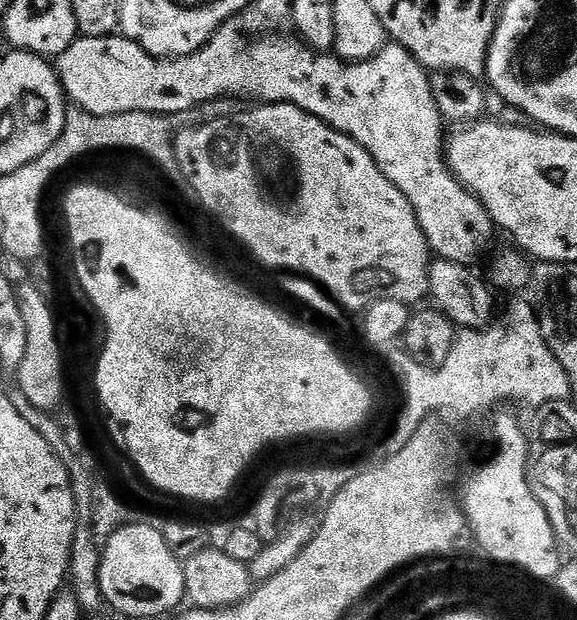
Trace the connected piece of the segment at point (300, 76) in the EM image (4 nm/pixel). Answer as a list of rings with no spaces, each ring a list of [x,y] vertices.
[[[236,20],[224,22],[216,29],[215,36],[201,50],[188,54],[184,58],[155,58],[153,54],[147,54],[137,42],[123,36],[113,36],[111,38],[86,38],[80,36],[77,37],[75,42],[70,44],[70,48],[66,48],[66,52],[62,52],[59,58],[55,59],[56,73],[60,75],[60,85],[63,86],[65,95],[71,101],[73,98],[76,101],[73,103],[79,109],[90,112],[94,116],[114,116],[115,114],[129,114],[130,112],[181,116],[180,114],[186,113],[187,110],[192,110],[195,106],[204,106],[207,102],[214,101],[215,98],[253,98],[253,103],[256,104],[271,104],[274,102],[294,104],[298,108],[310,112],[310,116],[318,116],[318,120],[322,120],[328,126],[333,126],[338,132],[350,136],[358,144],[362,144],[362,148],[366,148],[366,152],[370,152],[370,156],[374,160],[374,164],[378,164],[382,176],[386,176],[386,180],[390,180],[390,184],[394,188],[398,188],[398,192],[402,192],[402,196],[406,196],[406,200],[418,220],[420,231],[423,232],[425,240],[428,241],[429,251],[437,259],[453,262],[459,266],[471,267],[473,265],[472,262],[478,261],[483,256],[484,249],[487,248],[488,241],[492,238],[492,230],[494,231],[493,220],[482,203],[465,186],[460,185],[460,181],[456,179],[452,169],[448,167],[446,133],[444,134],[446,123],[440,117],[438,104],[435,103],[432,79],[429,71],[420,65],[420,61],[409,50],[395,44],[386,44],[373,58],[369,58],[366,62],[346,62],[343,58],[337,58],[335,53],[321,52],[312,49],[310,46],[305,46],[299,37],[291,36],[292,38],[287,38],[286,35],[280,34],[284,32],[264,34],[261,38],[247,38],[244,35],[243,28],[238,23],[239,21]]]

